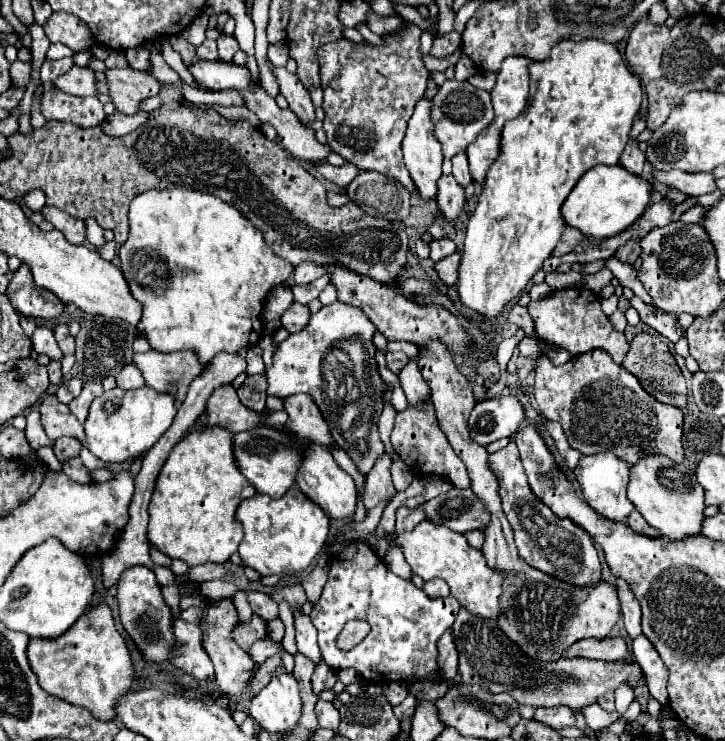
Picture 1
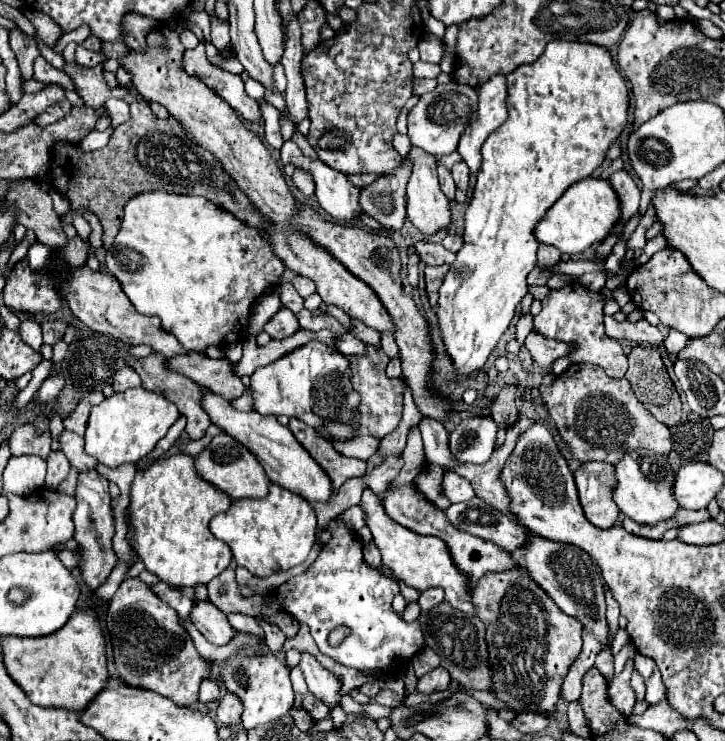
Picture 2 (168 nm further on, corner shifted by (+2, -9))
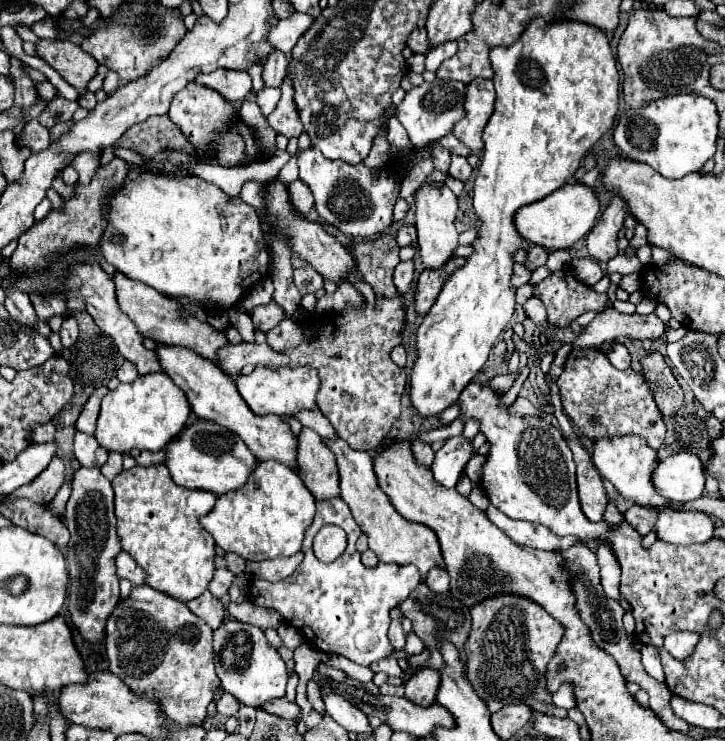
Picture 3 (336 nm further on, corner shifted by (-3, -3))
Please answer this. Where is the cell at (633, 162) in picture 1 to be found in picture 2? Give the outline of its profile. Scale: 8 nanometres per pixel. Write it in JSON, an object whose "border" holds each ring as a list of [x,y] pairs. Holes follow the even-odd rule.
{"border":[[[618,170],[610,176],[610,186],[614,188],[618,202],[620,202],[620,218],[614,224],[614,228],[610,230],[610,234],[622,234],[626,222],[636,214],[638,210],[638,202],[640,202],[640,188],[636,186],[636,182],[630,178],[630,174],[626,170]]]}

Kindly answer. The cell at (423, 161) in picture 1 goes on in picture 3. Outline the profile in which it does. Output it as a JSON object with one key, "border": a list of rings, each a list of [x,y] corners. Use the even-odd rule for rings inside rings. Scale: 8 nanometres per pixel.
{"border":[[[423,182],[421,188],[415,190],[415,228],[419,236],[419,256],[425,268],[439,268],[443,266],[457,248],[457,230],[455,230],[455,216],[457,216],[457,198],[445,184],[431,184]]]}

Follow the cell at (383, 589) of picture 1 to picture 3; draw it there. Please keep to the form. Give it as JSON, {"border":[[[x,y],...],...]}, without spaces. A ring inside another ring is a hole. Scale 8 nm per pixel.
{"border":[[[341,498],[317,502],[315,520],[303,540],[305,560],[283,582],[271,584],[253,578],[251,600],[259,596],[259,606],[279,612],[291,626],[303,632],[309,644],[321,652],[335,652],[361,666],[369,666],[371,662],[387,658],[393,652],[393,646],[387,638],[389,612],[393,606],[408,598],[421,582],[421,575],[411,564],[399,566],[381,562],[375,568],[363,566],[361,554],[355,548],[357,538],[359,524],[351,518],[351,510],[347,510],[347,504]],[[325,524],[335,524],[347,532],[347,548],[331,564],[319,562],[313,554],[313,538]]]}

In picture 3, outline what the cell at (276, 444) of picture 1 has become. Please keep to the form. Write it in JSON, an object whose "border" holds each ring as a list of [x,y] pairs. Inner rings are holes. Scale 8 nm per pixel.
{"border":[[[199,420],[181,432],[181,438],[167,446],[167,462],[173,480],[185,488],[199,488],[213,494],[227,494],[231,490],[239,490],[247,484],[251,470],[257,466],[257,458],[249,452],[245,442],[231,430]]]}

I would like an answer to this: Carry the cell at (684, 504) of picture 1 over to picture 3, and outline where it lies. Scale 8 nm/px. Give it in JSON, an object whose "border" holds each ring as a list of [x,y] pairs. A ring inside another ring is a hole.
{"border":[[[633,434],[611,438],[611,440],[601,438],[595,442],[593,458],[595,458],[595,466],[601,472],[601,476],[605,480],[609,480],[625,500],[639,504],[639,506],[663,506],[667,502],[655,490],[655,484],[653,484],[653,472],[655,472],[655,466],[659,464],[657,450],[647,446],[647,442],[643,442],[643,438],[633,436]]]}

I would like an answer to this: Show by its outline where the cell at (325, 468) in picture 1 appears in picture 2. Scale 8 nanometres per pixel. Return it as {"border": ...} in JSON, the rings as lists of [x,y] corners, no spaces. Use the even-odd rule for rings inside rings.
{"border":[[[202,388],[202,408],[210,416],[212,424],[222,428],[226,434],[230,434],[234,440],[244,444],[256,456],[256,460],[262,464],[266,476],[272,482],[280,484],[286,490],[300,494],[308,502],[330,500],[330,494],[334,492],[334,488],[330,488],[330,478],[322,472],[322,468],[318,468],[318,464],[302,448],[302,444],[298,444],[290,428],[282,426],[276,420],[276,416],[262,416],[258,412],[240,412],[230,404],[230,400],[214,394],[208,388]]]}

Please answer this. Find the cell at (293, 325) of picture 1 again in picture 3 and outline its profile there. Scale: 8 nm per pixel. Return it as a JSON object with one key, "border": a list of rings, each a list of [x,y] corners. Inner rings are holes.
{"border":[[[271,302],[267,306],[259,306],[257,310],[251,312],[251,320],[253,320],[255,328],[263,330],[263,332],[275,328],[275,324],[279,324],[279,320],[283,320],[283,318],[285,318],[283,308],[275,302]]]}

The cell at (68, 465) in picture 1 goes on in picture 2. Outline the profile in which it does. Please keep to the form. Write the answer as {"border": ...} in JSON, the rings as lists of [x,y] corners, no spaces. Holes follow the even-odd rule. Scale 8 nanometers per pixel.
{"border":[[[96,470],[80,472],[78,476],[78,488],[76,488],[76,510],[72,514],[74,520],[74,540],[78,544],[78,570],[82,580],[90,590],[98,590],[102,586],[112,568],[116,566],[118,558],[112,550],[112,536],[114,536],[114,518],[110,508],[110,494],[108,494],[108,480],[100,476]]]}

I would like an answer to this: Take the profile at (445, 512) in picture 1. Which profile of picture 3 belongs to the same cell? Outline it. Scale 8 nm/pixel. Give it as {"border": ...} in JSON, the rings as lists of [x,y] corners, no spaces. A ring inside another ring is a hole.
{"border":[[[487,506],[485,516],[501,530],[505,532],[513,542],[521,544],[521,546],[529,546],[535,550],[565,550],[571,548],[573,544],[577,544],[577,538],[557,538],[555,534],[551,534],[551,530],[547,530],[541,524],[535,522],[525,522],[525,520],[511,520],[509,516],[505,516],[499,508],[495,506]]]}

